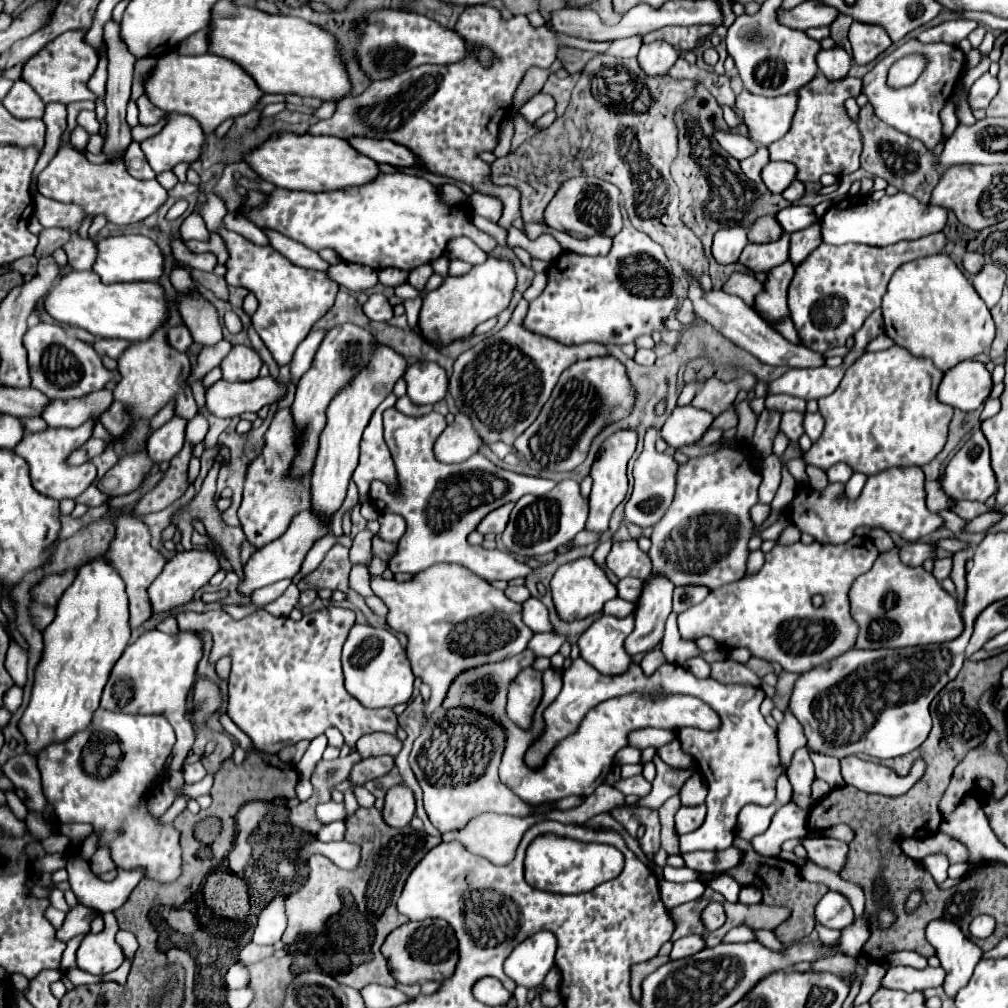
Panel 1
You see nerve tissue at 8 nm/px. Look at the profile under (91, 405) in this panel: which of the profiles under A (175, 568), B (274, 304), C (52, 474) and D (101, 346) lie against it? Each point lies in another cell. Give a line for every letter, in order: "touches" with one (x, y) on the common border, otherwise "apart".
A: apart
B: apart
C: touches (75, 427)
D: apart

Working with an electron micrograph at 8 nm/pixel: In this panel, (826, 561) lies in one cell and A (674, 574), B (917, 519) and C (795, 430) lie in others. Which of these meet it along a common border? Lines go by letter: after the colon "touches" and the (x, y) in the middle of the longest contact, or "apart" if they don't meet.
A: touches (729, 583)
B: touches (834, 543)
C: apart

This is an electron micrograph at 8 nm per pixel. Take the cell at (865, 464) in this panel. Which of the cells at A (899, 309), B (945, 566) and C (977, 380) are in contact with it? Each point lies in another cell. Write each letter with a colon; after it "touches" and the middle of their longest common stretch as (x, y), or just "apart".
A: touches (920, 357)
B: apart
C: touches (938, 396)

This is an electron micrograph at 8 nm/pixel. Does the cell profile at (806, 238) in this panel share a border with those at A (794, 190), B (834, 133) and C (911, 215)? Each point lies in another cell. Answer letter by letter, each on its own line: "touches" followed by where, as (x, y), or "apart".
A: apart
B: apart
C: touches (820, 233)

